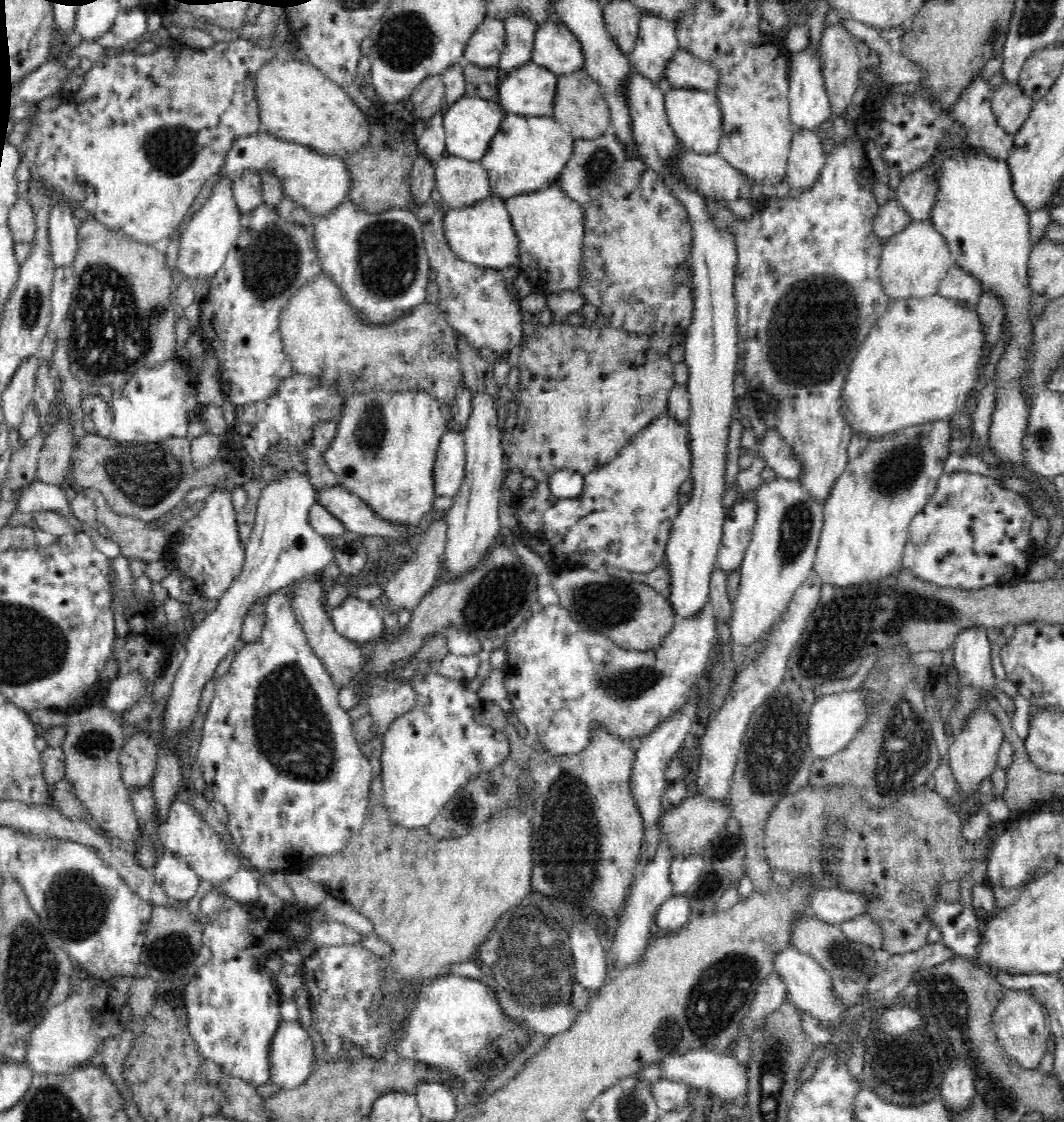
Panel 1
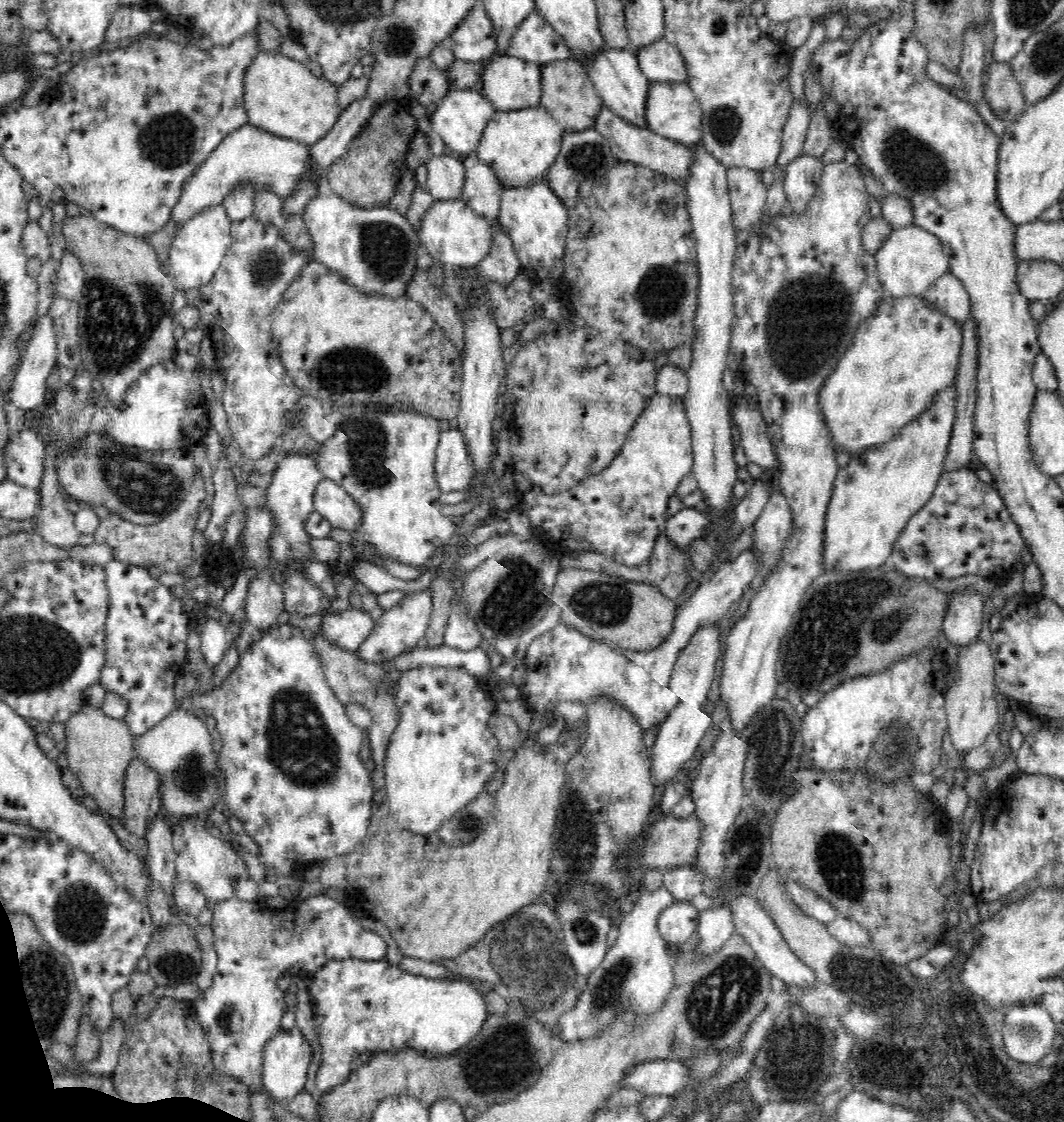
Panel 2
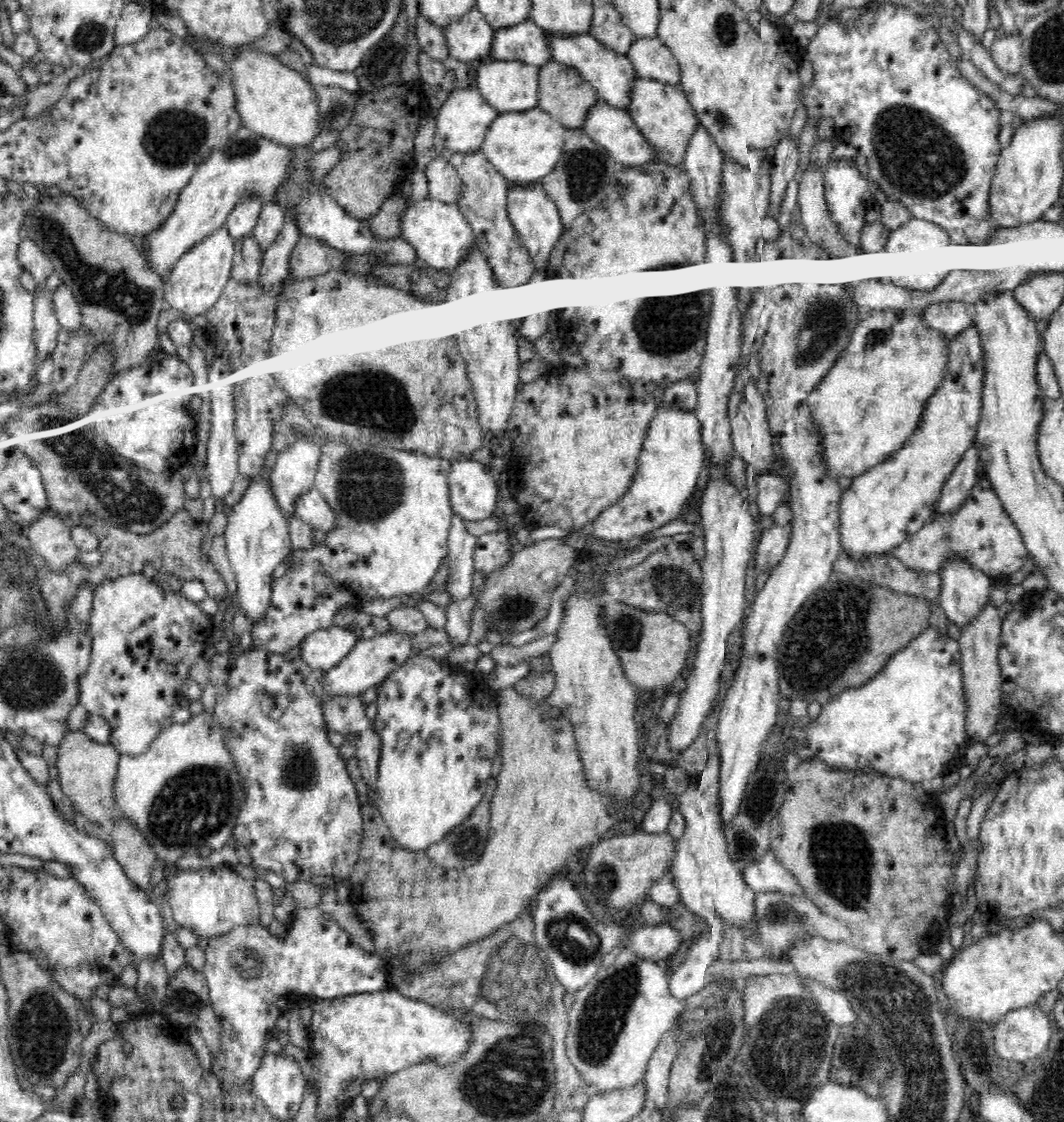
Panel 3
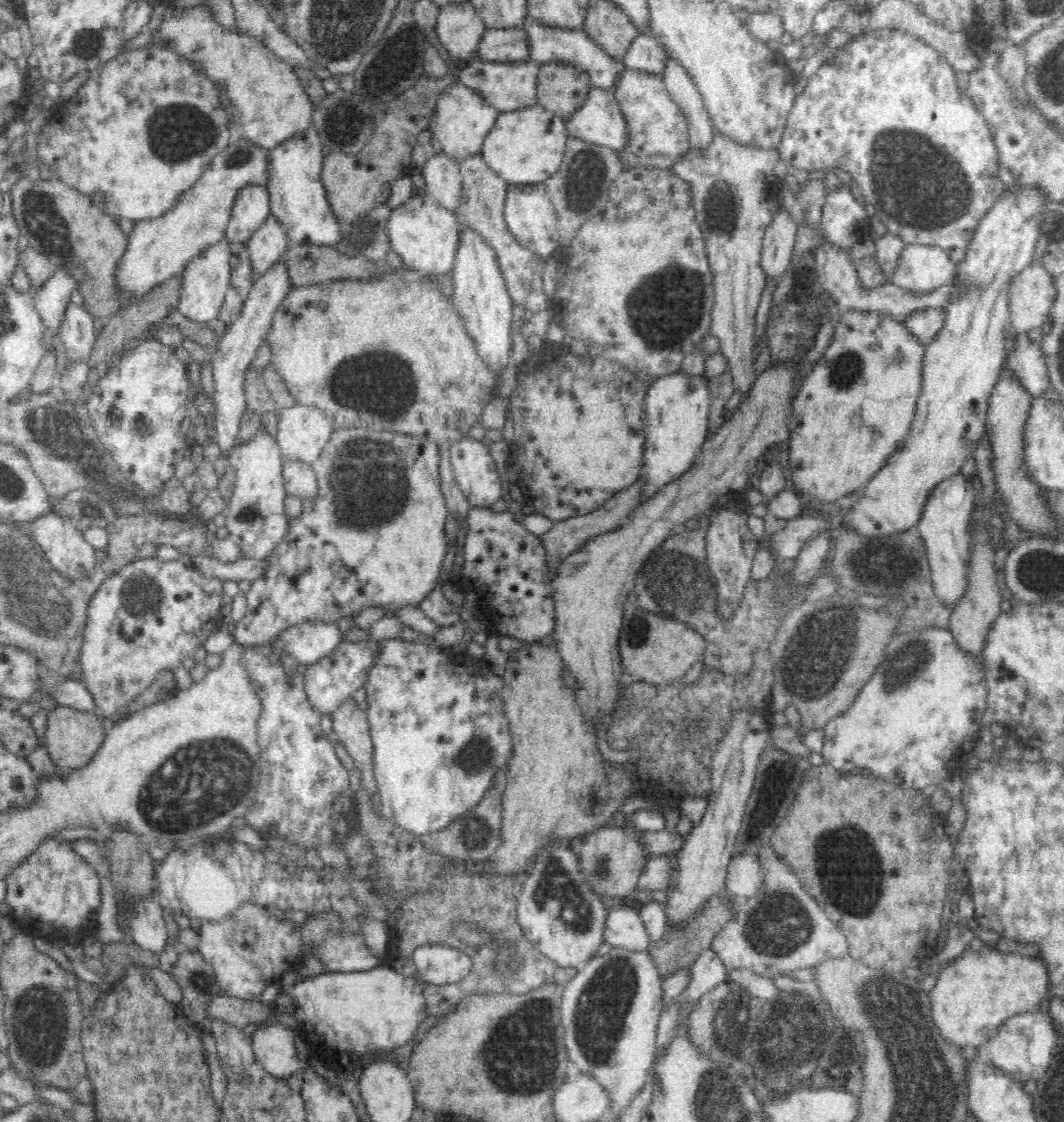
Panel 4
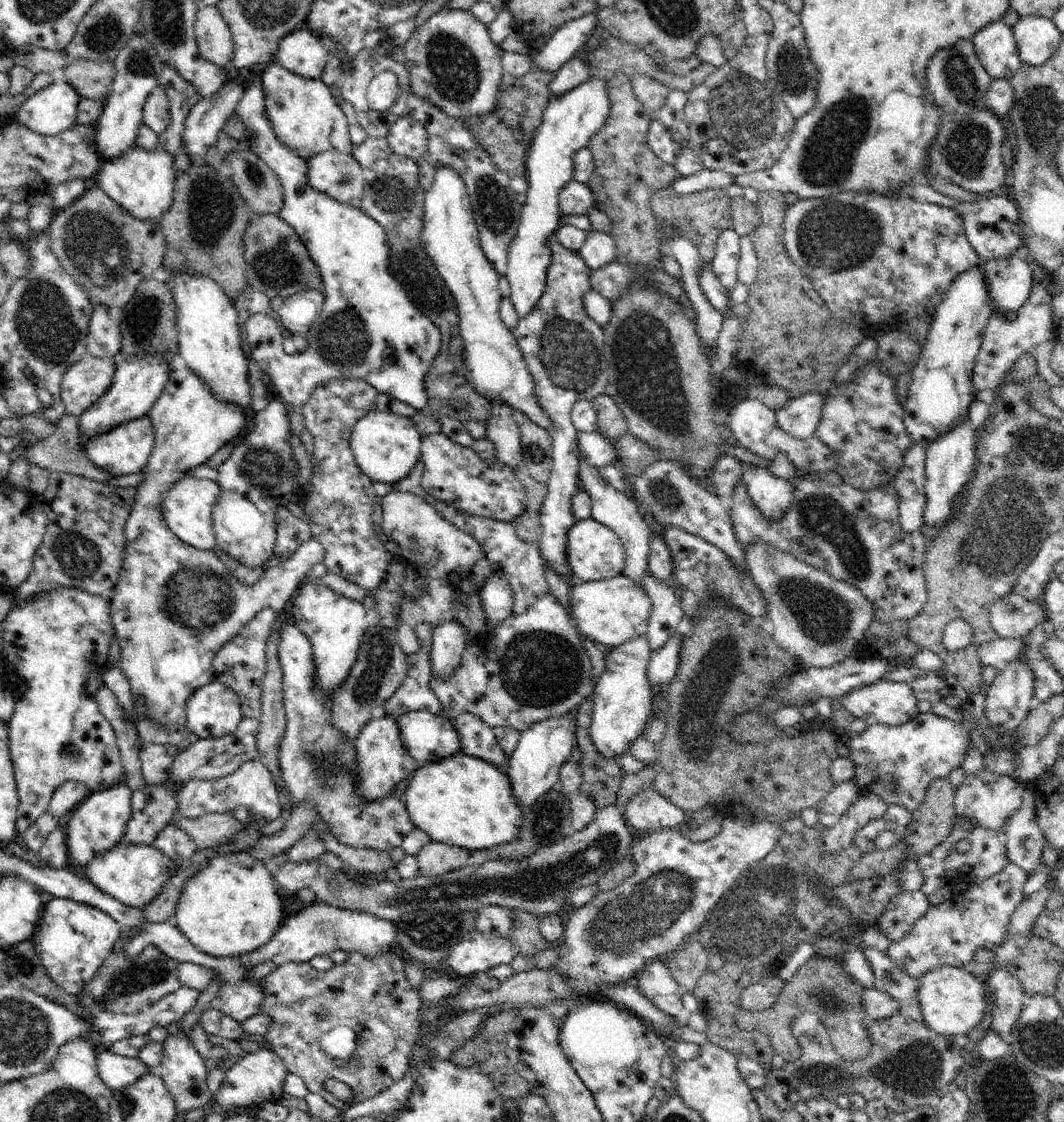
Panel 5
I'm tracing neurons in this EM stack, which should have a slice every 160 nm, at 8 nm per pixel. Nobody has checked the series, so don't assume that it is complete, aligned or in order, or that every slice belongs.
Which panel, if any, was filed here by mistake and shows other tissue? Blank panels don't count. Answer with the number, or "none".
5

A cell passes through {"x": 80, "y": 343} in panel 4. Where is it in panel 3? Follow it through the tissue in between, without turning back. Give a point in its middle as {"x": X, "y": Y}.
{"x": 65, "y": 303}

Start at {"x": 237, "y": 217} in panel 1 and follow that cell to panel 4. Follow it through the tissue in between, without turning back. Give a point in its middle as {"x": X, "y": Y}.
{"x": 206, "y": 279}

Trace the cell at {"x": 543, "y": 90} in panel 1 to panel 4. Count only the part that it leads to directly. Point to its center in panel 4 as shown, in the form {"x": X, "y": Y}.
{"x": 511, "y": 86}

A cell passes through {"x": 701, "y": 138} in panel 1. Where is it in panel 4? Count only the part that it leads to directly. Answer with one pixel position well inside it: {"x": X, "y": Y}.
{"x": 659, "y": 137}

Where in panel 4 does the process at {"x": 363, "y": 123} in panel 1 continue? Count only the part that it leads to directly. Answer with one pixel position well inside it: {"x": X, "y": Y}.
{"x": 269, "y": 104}

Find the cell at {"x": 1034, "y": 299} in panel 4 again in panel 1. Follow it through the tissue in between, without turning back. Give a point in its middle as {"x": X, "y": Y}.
{"x": 1053, "y": 271}

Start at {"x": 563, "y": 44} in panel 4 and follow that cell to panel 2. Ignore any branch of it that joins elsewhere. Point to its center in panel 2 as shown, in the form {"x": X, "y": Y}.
{"x": 615, "y": 74}

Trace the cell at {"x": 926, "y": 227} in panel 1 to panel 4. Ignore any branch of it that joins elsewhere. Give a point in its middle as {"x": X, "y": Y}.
{"x": 920, "y": 269}

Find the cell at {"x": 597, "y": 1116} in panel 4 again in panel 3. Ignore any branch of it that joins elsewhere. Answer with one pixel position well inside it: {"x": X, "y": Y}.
{"x": 603, "y": 1114}

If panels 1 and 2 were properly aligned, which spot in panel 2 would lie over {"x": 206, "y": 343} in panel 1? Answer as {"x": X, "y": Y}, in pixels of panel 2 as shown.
{"x": 212, "y": 348}

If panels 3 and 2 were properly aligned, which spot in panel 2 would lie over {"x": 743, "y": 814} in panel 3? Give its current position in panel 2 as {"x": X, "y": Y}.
{"x": 748, "y": 826}

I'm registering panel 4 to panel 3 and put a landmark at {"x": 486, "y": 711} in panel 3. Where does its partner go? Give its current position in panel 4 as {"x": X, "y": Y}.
{"x": 486, "y": 699}

